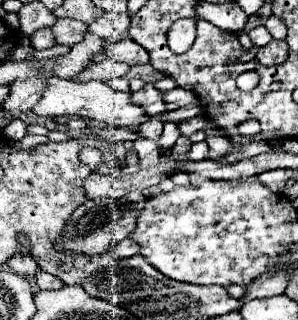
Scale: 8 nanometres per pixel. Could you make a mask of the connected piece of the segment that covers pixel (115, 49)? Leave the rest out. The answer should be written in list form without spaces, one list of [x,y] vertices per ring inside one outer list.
[[[124,37],[124,39],[108,45],[104,53],[106,53],[108,59],[124,61],[128,65],[148,63],[148,51],[146,49],[140,49],[140,45],[136,45],[136,41],[132,41],[130,37]]]

